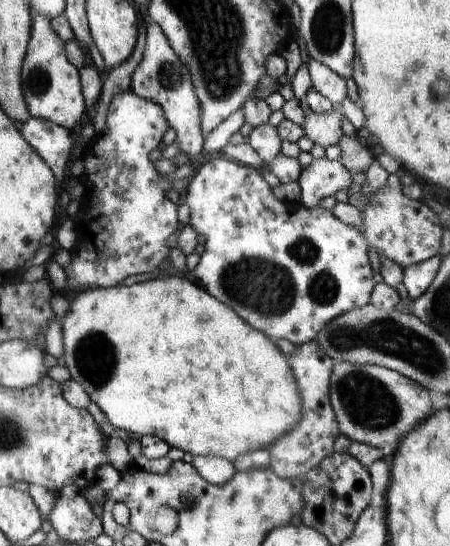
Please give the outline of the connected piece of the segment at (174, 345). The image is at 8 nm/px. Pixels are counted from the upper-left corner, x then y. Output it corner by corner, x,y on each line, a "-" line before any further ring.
187,277
151,279
133,286
115,285
114,287
97,287
87,289
77,294
70,302
70,308
65,318
61,319
64,336
65,353
60,361
67,366
71,379
76,380
87,391
91,400
99,406
109,422
121,430
127,430
135,437
155,435
164,440
170,447
177,447
193,456
216,456
230,460
232,463
241,454
253,450
267,449
275,444
283,435
292,431
302,417
302,400
295,375
287,364
286,356
268,336
263,336
259,330
245,324
231,308
217,302
211,294
199,288

